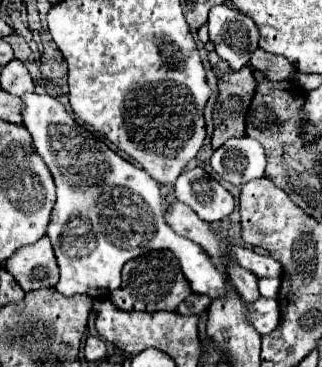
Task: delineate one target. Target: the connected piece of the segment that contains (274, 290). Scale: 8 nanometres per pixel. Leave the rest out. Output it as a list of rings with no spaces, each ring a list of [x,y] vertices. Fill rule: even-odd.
[[[258,279],[258,289],[262,297],[276,297],[280,289],[280,279]]]

